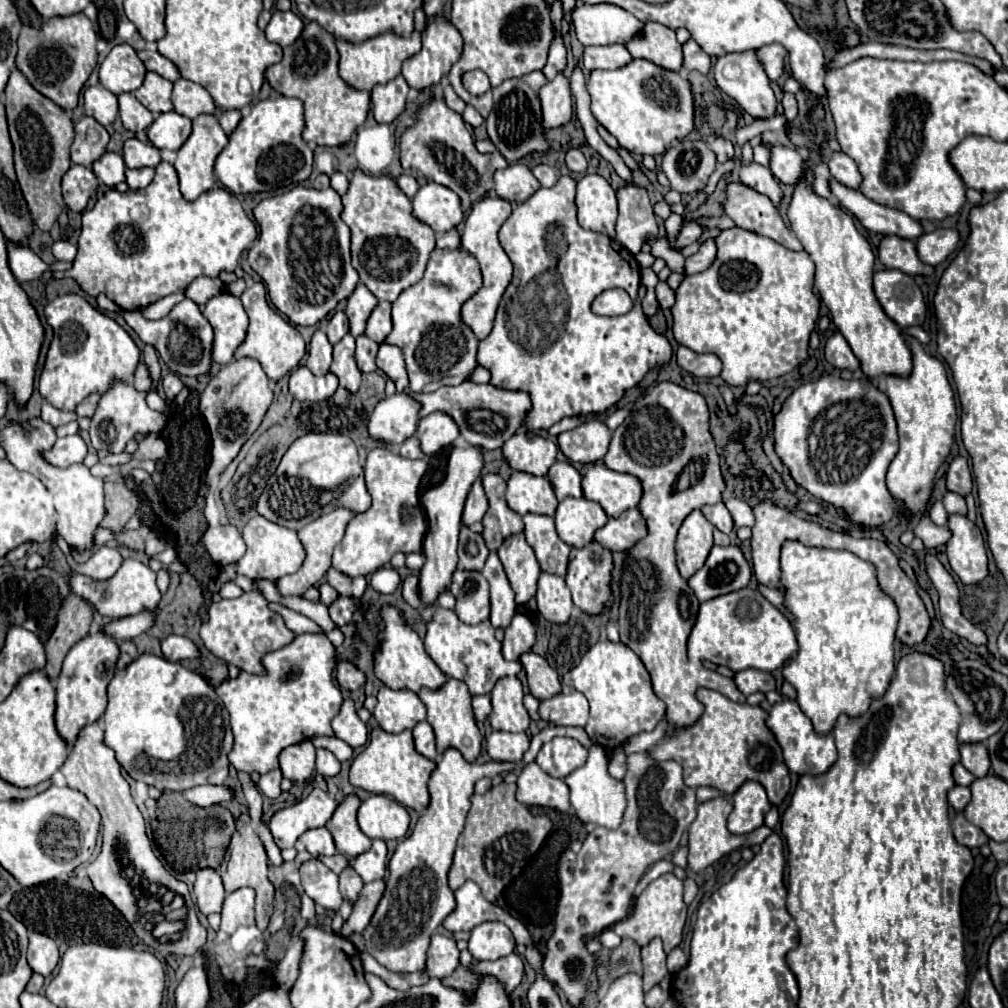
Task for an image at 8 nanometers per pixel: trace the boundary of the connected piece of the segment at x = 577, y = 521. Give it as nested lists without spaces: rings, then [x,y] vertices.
[[[566,498],[558,504],[554,520],[558,536],[568,546],[582,548],[592,542],[594,532],[608,522],[608,516],[598,502],[590,502],[586,498]]]

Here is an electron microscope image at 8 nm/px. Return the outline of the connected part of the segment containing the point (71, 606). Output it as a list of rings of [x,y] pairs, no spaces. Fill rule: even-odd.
[[[68,592],[58,610],[58,622],[52,636],[46,642],[46,674],[54,682],[60,674],[60,666],[68,650],[84,636],[88,636],[94,608],[74,592]]]

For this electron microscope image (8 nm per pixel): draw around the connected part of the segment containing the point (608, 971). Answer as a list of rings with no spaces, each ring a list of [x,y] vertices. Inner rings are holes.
[[[624,938],[622,944],[612,950],[610,966],[598,966],[600,986],[604,986],[610,980],[614,980],[622,974],[628,974],[628,972],[642,974],[642,960],[640,960],[640,946],[634,940]]]

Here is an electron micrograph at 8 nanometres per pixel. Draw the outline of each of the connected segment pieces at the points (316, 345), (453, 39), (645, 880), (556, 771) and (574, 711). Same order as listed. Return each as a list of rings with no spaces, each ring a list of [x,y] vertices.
[[[316,330],[310,340],[306,368],[310,368],[310,372],[314,372],[314,376],[326,376],[330,362],[332,362],[332,344],[328,342],[328,338],[322,330]]]
[[[446,16],[426,18],[426,28],[422,32],[422,50],[418,54],[410,56],[410,60],[406,60],[406,64],[402,66],[402,76],[406,78],[408,86],[424,90],[424,88],[438,84],[442,80],[442,76],[448,74],[452,64],[460,58],[462,44],[464,44],[464,40],[460,36],[458,28],[454,28],[454,24]]]
[[[661,860],[655,863],[641,878],[635,889],[634,897],[638,897],[642,893],[643,889],[650,884],[650,882],[654,881],[662,874],[673,872],[673,869],[674,865],[671,861]]]
[[[554,738],[546,742],[538,756],[536,762],[542,770],[546,770],[554,778],[564,778],[574,768],[580,768],[586,762],[588,750],[574,738]]]
[[[580,692],[556,694],[540,702],[540,718],[556,726],[580,726],[588,722],[588,700]]]

